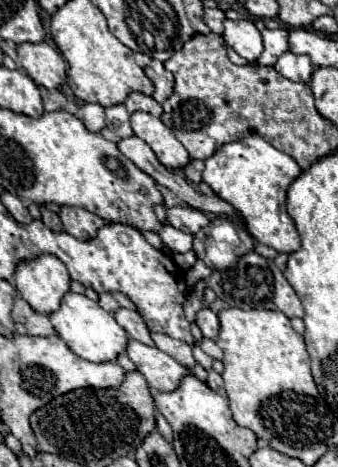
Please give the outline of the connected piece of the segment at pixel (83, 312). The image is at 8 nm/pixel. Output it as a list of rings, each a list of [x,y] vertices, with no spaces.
[[[68,291],[62,299],[62,305],[58,311],[48,315],[52,325],[56,327],[58,335],[64,339],[64,343],[82,359],[92,363],[104,363],[104,361],[116,361],[120,353],[128,347],[128,333],[116,323],[114,315],[104,311],[96,301],[90,301],[86,295],[78,295]]]

